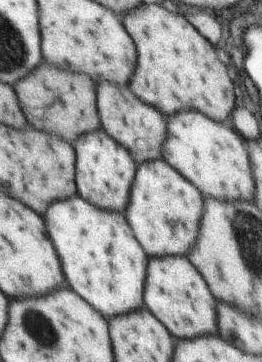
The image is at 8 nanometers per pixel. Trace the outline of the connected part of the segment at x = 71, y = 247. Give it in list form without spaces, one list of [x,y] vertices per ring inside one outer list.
[[[75,194],[69,199],[53,201],[43,219],[67,283],[106,320],[144,308],[148,257],[124,215],[99,209]]]

